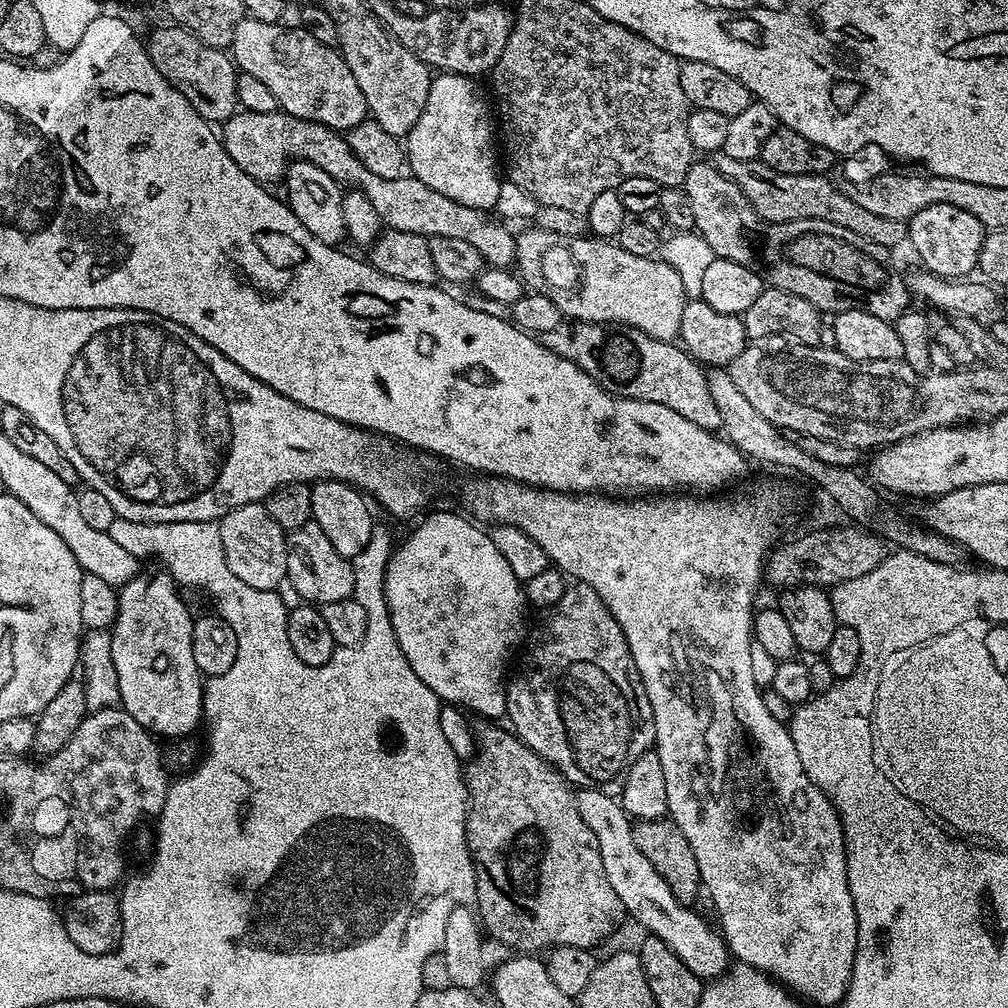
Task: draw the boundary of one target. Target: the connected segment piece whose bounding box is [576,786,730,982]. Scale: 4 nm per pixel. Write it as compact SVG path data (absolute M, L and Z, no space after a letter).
M587 787L576 792L578 814L582 814L582 822L586 822L586 826L590 826L590 830L594 830L594 838L598 838L598 854L602 854L602 870L606 870L606 879L610 881L614 894L618 894L618 902L622 902L625 913L631 919L637 920L647 930L649 936L662 938L662 942L666 942L666 946L670 946L670 950L674 950L674 954L678 954L678 958L682 958L686 962L686 966L701 982L711 982L717 976L723 976L730 967L730 953L727 944L724 943L724 937L713 927L711 929L698 913L692 912L696 910L693 910L689 905L680 904L674 898L674 894L670 890L670 886L666 886L662 874L658 874L658 870L654 870L654 866L650 863L650 858L646 858L646 854L642 854L642 850L638 850L638 842L634 842L633 821L627 810L620 804L619 799L613 793L611 796L608 793L611 791L605 790L603 787Z

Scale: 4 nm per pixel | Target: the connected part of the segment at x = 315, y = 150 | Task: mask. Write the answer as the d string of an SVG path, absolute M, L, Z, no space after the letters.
M238 110L229 120L223 121L222 128L222 151L228 155L228 159L235 162L250 178L254 178L260 184L272 186L272 183L283 181L289 164L293 160L309 160L314 166L322 166L330 178L334 178L342 186L356 189L373 203L374 209L381 216L381 222L393 232L409 232L419 236L442 238L458 238L462 242L470 242L470 246L478 246L478 254L482 254L485 265L493 268L513 267L516 258L516 236L508 233L509 225L501 222L491 211L474 206L462 206L462 202L454 202L446 198L446 194L438 194L438 190L430 190L426 182L417 180L409 174L402 178L378 178L378 174L370 174L366 166L362 164L350 150L347 139L333 128L322 126L318 122L303 120L297 116L290 116L287 112L279 110L270 114L258 114L257 112L245 112Z

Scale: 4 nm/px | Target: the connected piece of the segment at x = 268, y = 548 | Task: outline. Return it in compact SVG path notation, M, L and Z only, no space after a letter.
M257 502L238 506L230 510L230 514L218 521L222 550L226 554L226 566L230 571L246 582L246 586L254 586L254 590L276 590L285 583L288 571L286 570L286 554L288 553L288 538L283 528L270 518L263 503Z

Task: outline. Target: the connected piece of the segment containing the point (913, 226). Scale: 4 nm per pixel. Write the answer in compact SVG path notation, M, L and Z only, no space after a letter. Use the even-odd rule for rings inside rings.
M935 204L926 206L926 210L918 210L906 221L908 226L907 243L912 244L919 263L925 272L945 278L968 278L977 271L978 254L982 250L986 230L974 214L966 210L958 210L958 206Z

